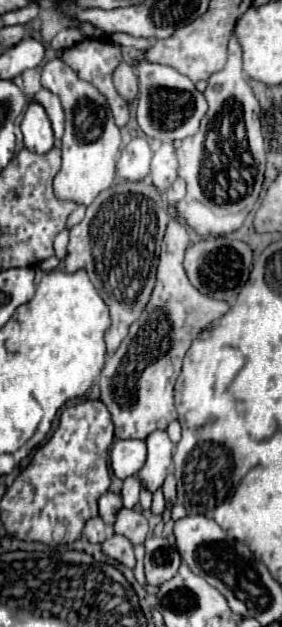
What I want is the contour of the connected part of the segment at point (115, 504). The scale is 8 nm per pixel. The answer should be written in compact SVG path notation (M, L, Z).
M108 491L98 499L98 507L100 507L100 517L104 519L104 523L112 525L116 519L116 513L122 509L122 497Z

